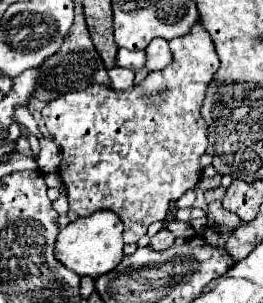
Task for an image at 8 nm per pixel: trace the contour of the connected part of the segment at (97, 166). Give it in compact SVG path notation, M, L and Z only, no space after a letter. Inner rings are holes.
M201 21L195 23L187 35L169 43L173 63L161 71L149 73L143 83L133 85L127 91L115 91L111 87L93 83L83 91L59 95L41 111L51 139L61 147L63 153L59 175L69 189L69 209L79 217L87 217L101 209L117 213L125 225L125 243L137 243L153 221L163 221L167 217L169 205L173 201L177 201L185 191L199 183L199 159L209 145L207 123L201 117L201 105L207 95L207 85L213 81L219 69L215 45Z

